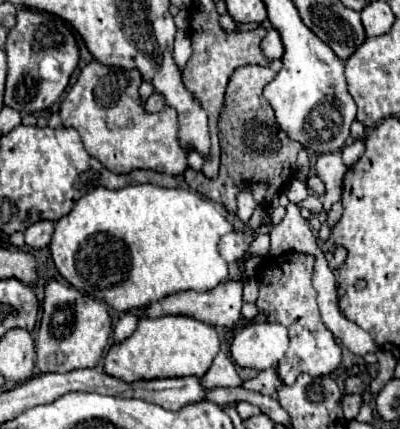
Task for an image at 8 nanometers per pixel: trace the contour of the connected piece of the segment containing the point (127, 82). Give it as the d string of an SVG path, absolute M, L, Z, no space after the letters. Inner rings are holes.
M94 60L80 72L76 84L62 100L60 118L66 128L78 130L86 152L98 158L114 174L154 170L178 176L188 168L186 154L182 148L178 148L178 116L174 116L174 108L146 112L138 88L138 70L104 66ZM106 74L112 76L112 88L108 88L108 96L106 88L100 88L100 82L104 82Z

